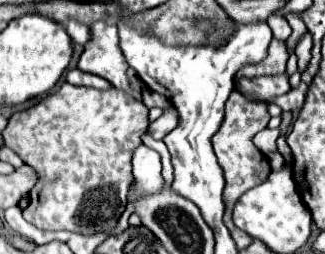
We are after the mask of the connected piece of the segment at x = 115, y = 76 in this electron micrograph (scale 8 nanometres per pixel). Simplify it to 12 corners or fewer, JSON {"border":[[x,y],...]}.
{"border":[[99,20],[79,58],[79,70],[131,90],[117,28]]}

